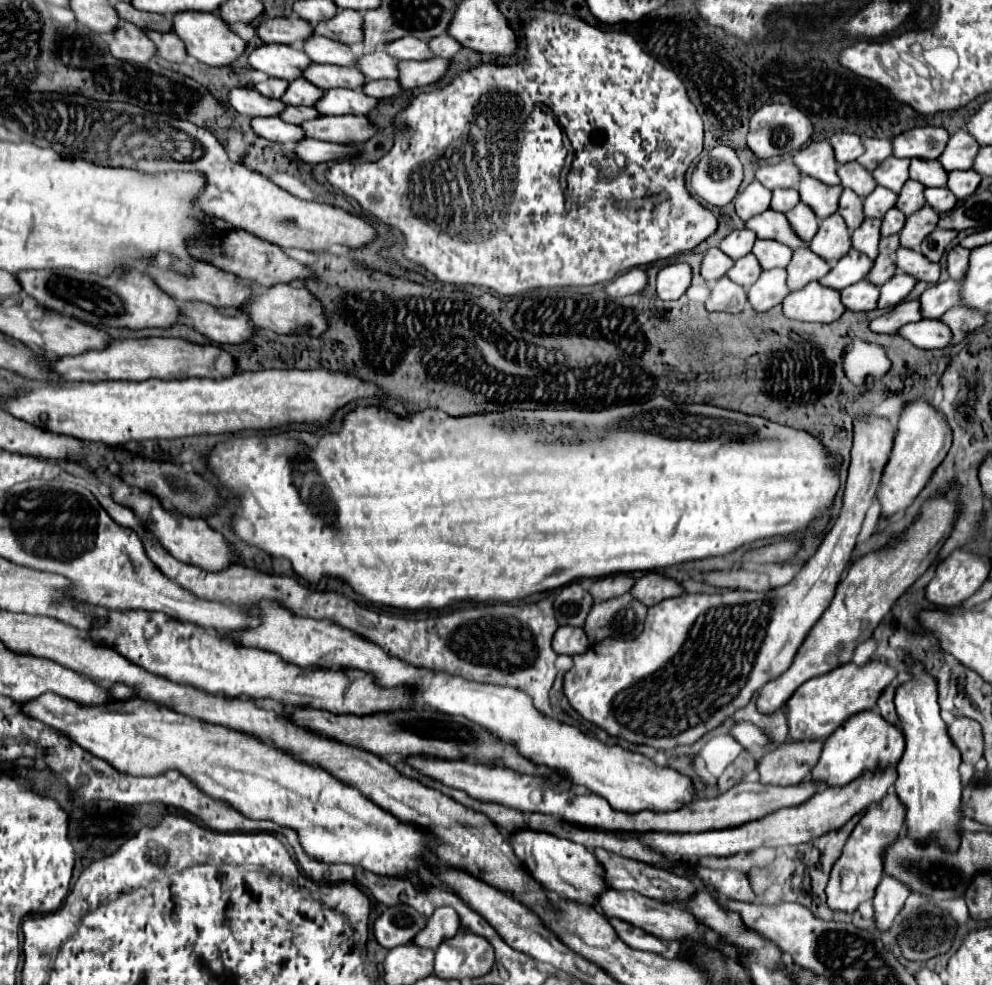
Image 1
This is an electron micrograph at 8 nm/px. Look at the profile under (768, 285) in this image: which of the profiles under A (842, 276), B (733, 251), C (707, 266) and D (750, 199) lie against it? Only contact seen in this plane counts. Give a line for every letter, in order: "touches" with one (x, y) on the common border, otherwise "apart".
A: apart
B: apart
C: apart
D: apart

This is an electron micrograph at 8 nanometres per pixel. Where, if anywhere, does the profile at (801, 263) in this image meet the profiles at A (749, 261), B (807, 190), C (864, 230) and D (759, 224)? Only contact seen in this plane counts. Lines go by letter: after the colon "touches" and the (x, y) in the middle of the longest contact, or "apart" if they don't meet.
A: apart
B: apart
C: apart
D: touches (799, 248)

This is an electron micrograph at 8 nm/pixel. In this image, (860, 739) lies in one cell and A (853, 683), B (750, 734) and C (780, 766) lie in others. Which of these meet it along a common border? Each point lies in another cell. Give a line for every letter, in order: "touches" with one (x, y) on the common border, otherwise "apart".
A: touches (846, 720)
B: apart
C: touches (817, 758)

